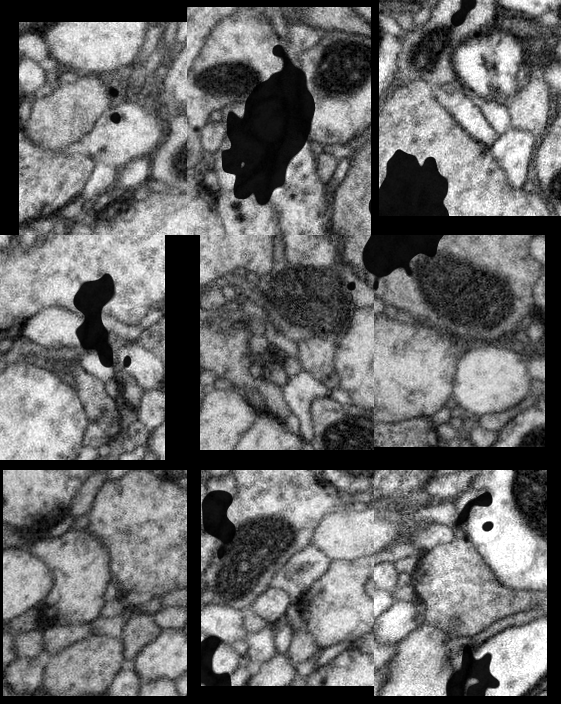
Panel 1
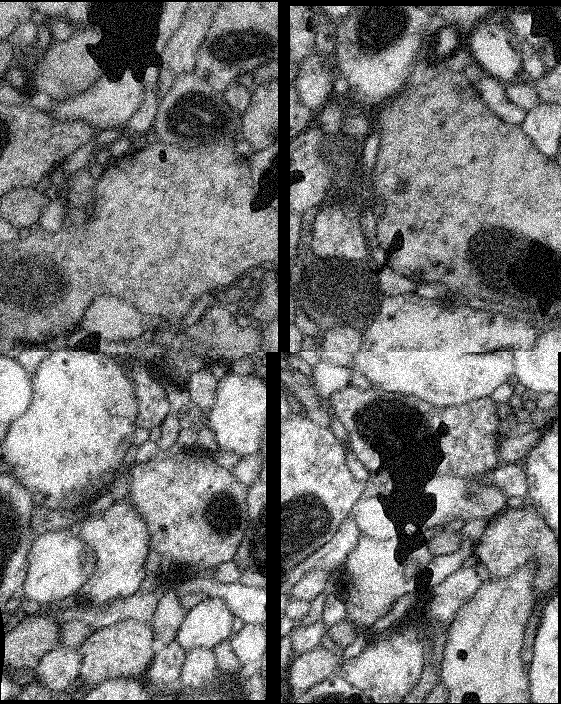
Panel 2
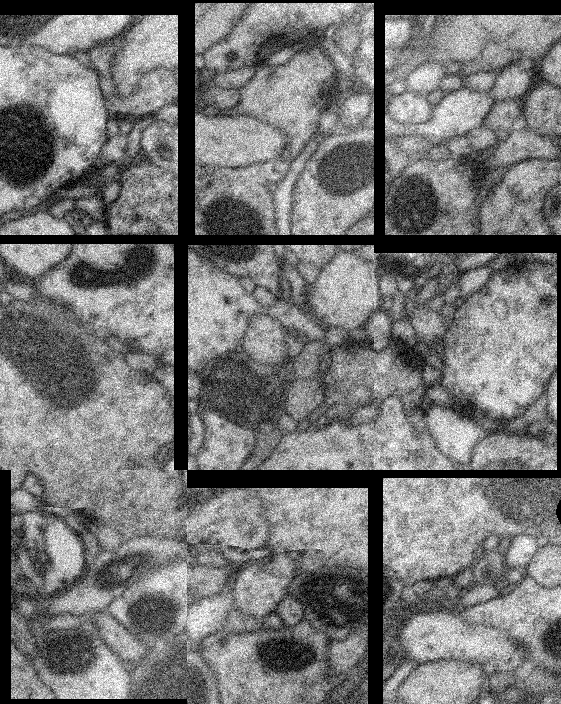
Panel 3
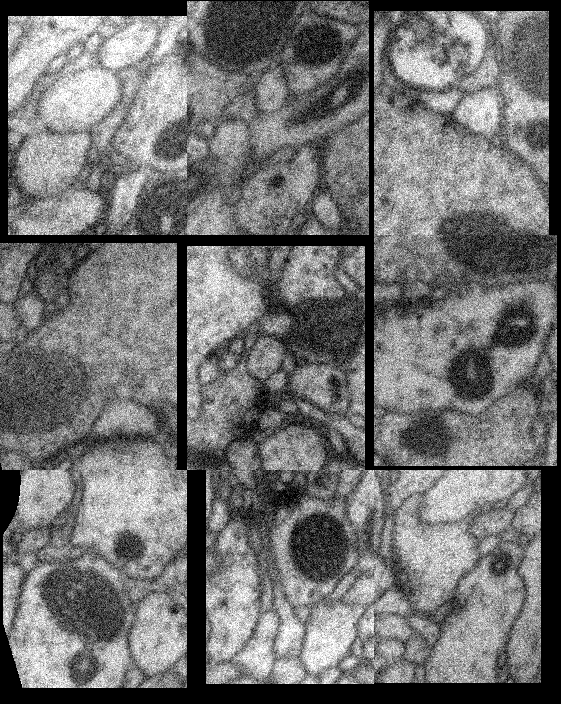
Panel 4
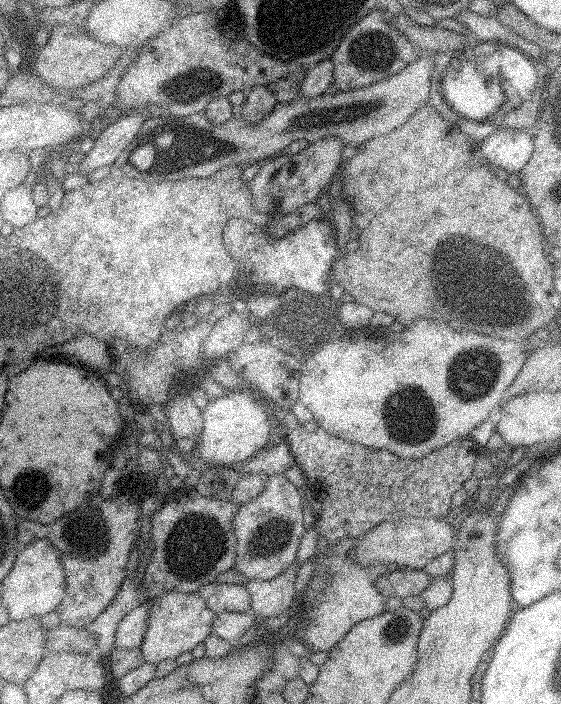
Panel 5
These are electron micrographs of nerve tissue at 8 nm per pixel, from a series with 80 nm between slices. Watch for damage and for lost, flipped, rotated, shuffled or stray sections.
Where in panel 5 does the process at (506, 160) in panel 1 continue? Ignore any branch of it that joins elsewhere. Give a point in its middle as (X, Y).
(509, 150)

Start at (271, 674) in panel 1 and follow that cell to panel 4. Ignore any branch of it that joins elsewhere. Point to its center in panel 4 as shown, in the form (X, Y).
(398, 676)

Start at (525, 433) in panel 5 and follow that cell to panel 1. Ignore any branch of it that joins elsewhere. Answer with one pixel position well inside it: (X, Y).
(487, 380)

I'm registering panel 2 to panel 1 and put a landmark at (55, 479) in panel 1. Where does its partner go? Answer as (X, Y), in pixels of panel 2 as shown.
(83, 463)

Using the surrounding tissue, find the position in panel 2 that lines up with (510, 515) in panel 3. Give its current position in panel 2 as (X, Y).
(42, 249)

